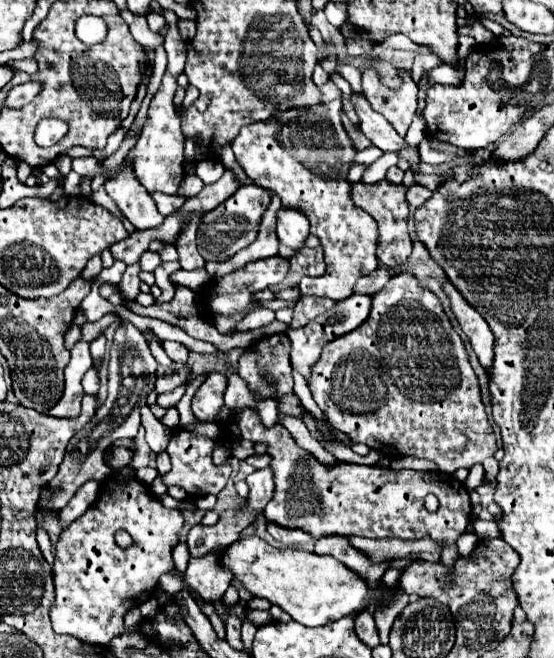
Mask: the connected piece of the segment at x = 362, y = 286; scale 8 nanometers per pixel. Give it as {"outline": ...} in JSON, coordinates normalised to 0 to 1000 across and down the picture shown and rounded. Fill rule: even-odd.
{"outline":[[[681,409],[677,415],[662,418],[662,421],[652,421],[637,439],[637,445],[648,445],[648,448],[677,448],[681,442],[691,439],[691,433],[706,424],[706,412],[695,412],[695,409]]]}

